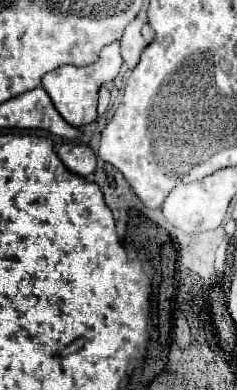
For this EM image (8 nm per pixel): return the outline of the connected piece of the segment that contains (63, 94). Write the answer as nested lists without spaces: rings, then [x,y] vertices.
[[[112,43],[110,47],[104,47],[100,59],[90,67],[60,67],[44,75],[42,87],[50,95],[56,111],[74,127],[88,125],[96,119],[96,105],[98,105],[98,91],[104,83],[114,81],[120,73],[122,57],[120,57],[120,45]]]

